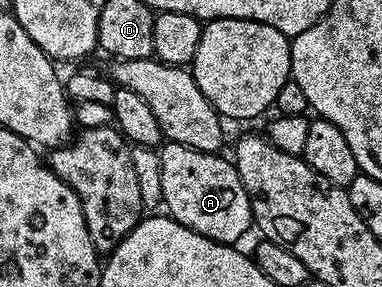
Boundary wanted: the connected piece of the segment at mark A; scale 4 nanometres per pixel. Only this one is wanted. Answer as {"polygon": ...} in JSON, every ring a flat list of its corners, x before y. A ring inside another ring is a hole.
{"polygon":[[165,142,159,148,162,179,163,206,171,218,178,220,186,229,198,233,207,239,213,239,215,243,239,244,239,239,247,233,248,227,253,226,252,206,250,197,242,185,242,181,236,172,235,162,223,159,223,154,211,151,199,151,190,149,186,145]]}

